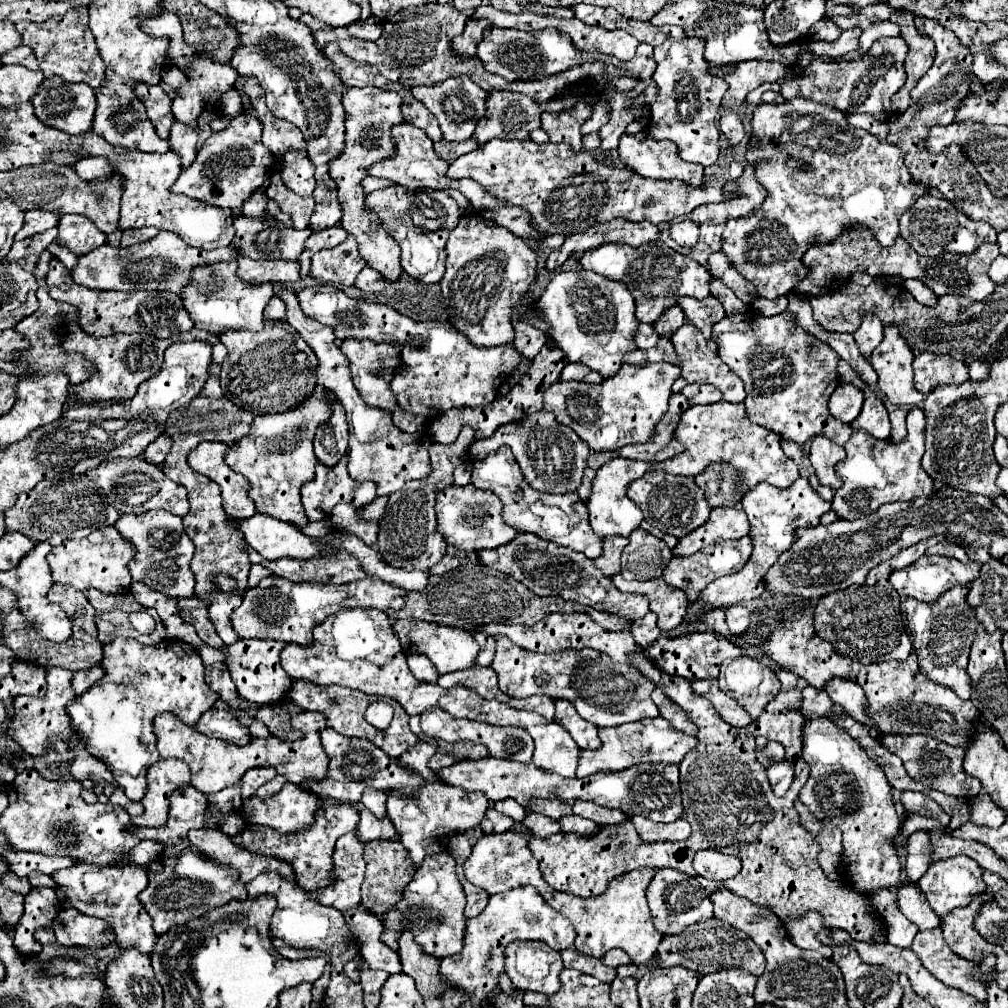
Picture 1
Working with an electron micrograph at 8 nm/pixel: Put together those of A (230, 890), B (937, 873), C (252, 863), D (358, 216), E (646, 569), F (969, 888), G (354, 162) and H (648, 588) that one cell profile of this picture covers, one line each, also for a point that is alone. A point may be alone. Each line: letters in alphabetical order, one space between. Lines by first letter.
A
B F
C
D G
E
H

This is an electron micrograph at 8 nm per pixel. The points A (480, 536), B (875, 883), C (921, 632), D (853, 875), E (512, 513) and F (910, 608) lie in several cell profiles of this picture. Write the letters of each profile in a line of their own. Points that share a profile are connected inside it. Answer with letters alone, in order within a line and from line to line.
A
B D
C F
E

